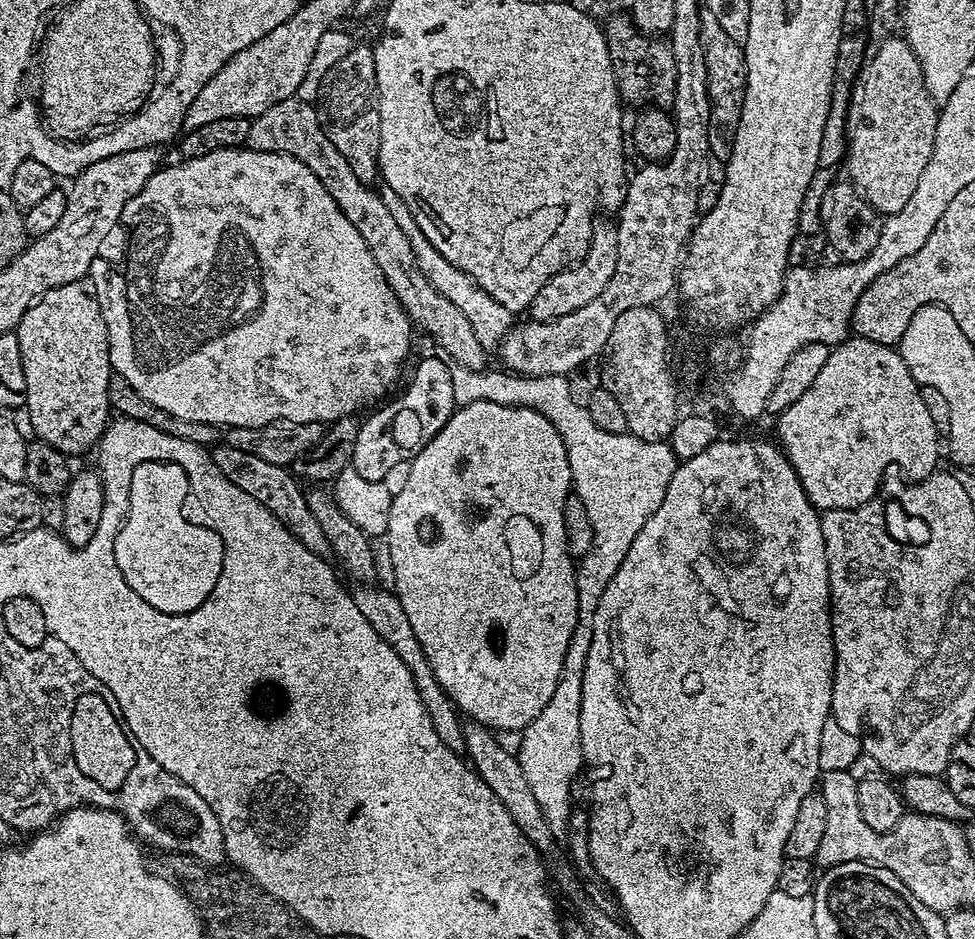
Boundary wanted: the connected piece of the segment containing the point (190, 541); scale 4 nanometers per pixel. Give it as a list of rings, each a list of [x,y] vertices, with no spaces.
[[[146,464],[136,470],[132,496],[128,499],[128,516],[122,530],[116,533],[115,564],[122,571],[127,585],[152,608],[162,613],[189,613],[206,600],[221,576],[224,547],[216,532],[192,528],[182,522],[178,512],[180,496],[166,496],[170,490],[172,488],[168,480],[168,466]]]

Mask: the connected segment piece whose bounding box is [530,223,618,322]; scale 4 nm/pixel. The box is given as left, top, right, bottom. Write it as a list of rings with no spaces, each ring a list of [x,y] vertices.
[[[597,223],[592,230],[592,241],[588,243],[586,254],[581,256],[575,264],[570,264],[558,274],[554,274],[534,294],[534,302],[530,309],[532,320],[550,322],[554,318],[563,318],[565,314],[574,314],[574,310],[582,310],[589,302],[594,302],[602,290],[606,290],[606,282],[614,278],[618,266],[618,238],[615,227],[610,223]]]

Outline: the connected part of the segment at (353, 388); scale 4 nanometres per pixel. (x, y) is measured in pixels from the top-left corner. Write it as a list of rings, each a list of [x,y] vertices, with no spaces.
[[[255,146],[214,150],[214,154],[181,159],[179,163],[169,168],[157,168],[146,186],[142,186],[142,190],[138,190],[138,194],[134,194],[122,210],[120,218],[123,227],[128,227],[125,272],[115,272],[104,258],[97,258],[92,264],[90,275],[98,294],[102,318],[106,322],[113,373],[126,378],[142,398],[167,414],[187,422],[219,425],[224,430],[257,428],[279,420],[328,426],[347,416],[356,416],[363,404],[375,405],[383,401],[389,395],[387,392],[396,383],[401,383],[400,371],[412,348],[414,325],[398,302],[394,290],[390,290],[366,242],[358,230],[354,230],[354,224],[342,214],[334,198],[330,198],[330,190],[318,182],[318,174],[290,154],[263,153]]]

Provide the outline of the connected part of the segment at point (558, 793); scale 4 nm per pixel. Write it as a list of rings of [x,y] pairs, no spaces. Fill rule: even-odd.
[[[484,372],[453,374],[450,386],[454,386],[457,405],[483,400],[498,402],[498,406],[515,404],[536,408],[546,418],[550,418],[554,430],[562,434],[562,442],[566,446],[574,494],[582,498],[582,506],[586,506],[586,514],[590,514],[590,526],[594,530],[594,546],[590,546],[590,550],[576,568],[578,618],[574,634],[570,638],[570,646],[566,646],[564,669],[554,690],[554,698],[546,702],[542,714],[534,718],[532,724],[527,724],[522,729],[518,740],[521,749],[532,748],[532,765],[529,763],[526,771],[534,798],[549,821],[556,822],[559,816],[564,818],[569,815],[568,790],[576,771],[584,764],[580,733],[582,674],[592,641],[592,627],[598,602],[602,594],[606,594],[610,578],[618,574],[618,566],[622,566],[622,558],[626,558],[638,530],[642,530],[650,514],[654,514],[654,510],[662,506],[666,486],[676,472],[678,461],[672,452],[672,445],[665,441],[646,442],[628,432],[610,434],[610,430],[594,426],[594,418],[590,418],[587,407],[581,401],[579,404],[568,393],[568,376],[488,375]]]

